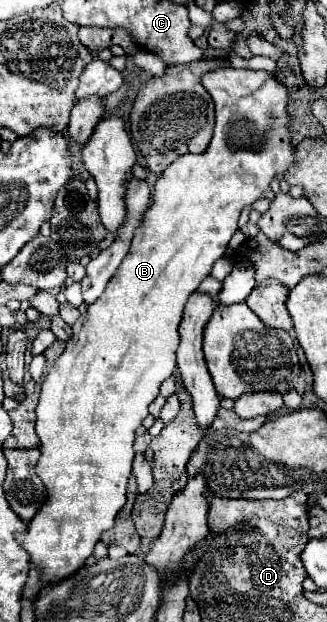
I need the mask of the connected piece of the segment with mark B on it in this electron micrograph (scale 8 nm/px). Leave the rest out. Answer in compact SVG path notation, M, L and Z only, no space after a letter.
M221 67L221 69L209 71L209 73L203 75L201 83L203 83L203 87L207 89L207 93L211 95L211 99L215 103L215 131L213 131L213 139L211 139L207 151L201 153L201 155L187 153L187 155L177 157L157 177L157 181L153 185L153 191L151 191L151 205L145 211L141 225L135 229L129 253L125 255L125 259L119 265L117 273L107 283L107 289L103 291L103 295L93 305L89 305L87 317L79 317L79 321L73 325L73 337L67 341L65 351L57 357L55 365L49 369L49 373L47 373L47 377L45 377L45 381L41 385L41 395L39 395L39 403L37 403L37 435L41 439L41 457L39 457L39 463L37 463L37 475L39 475L39 479L47 487L47 503L39 509L35 519L29 521L27 533L19 535L19 543L29 551L31 563L37 565L43 571L47 583L53 583L57 579L65 579L65 575L71 575L79 567L83 567L85 559L93 553L93 547L99 541L101 533L105 529L113 527L115 515L125 505L127 479L131 475L131 463L133 463L133 455L135 455L135 451L133 451L135 429L149 415L147 407L159 395L161 383L175 373L175 351L177 351L177 345L179 345L177 327L179 327L179 323L183 319L183 307L185 307L189 295L211 273L213 263L225 255L227 243L233 237L233 233L237 231L237 219L239 219L241 211L245 207L251 207L257 199L263 199L265 191L271 185L271 181L273 179L283 179L285 171L289 171L291 167L297 165L297 161L295 161L295 143L291 141L291 133L289 133L289 123L291 123L291 115L287 111L289 109L289 93L287 93L287 87L283 87L283 83L277 83L277 79L271 73L267 73L267 71L235 69L235 67L227 67L227 69Z

